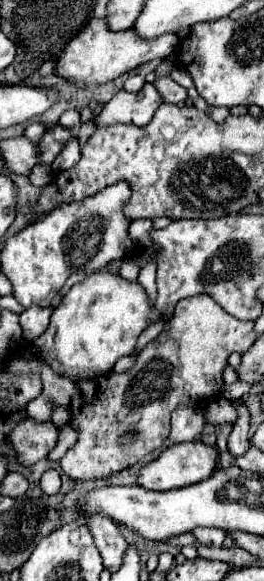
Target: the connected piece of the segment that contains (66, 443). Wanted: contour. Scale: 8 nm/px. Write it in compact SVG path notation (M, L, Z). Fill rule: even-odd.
M63 424L61 430L63 430L63 434L59 436L59 442L57 442L55 450L49 454L51 460L59 460L77 442L77 430L71 424Z

